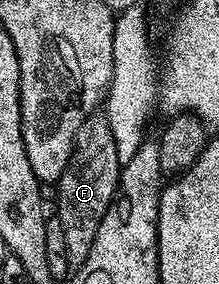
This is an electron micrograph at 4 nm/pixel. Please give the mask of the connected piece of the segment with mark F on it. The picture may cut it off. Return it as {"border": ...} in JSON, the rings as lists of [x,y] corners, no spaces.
{"border":[[[105,115],[88,117],[78,131],[74,145],[74,157],[64,174],[57,180],[58,210],[56,216],[64,228],[67,258],[74,266],[81,266],[88,254],[92,254],[92,242],[96,242],[96,230],[118,189],[123,161],[116,154],[116,138],[112,138],[110,123]]]}

